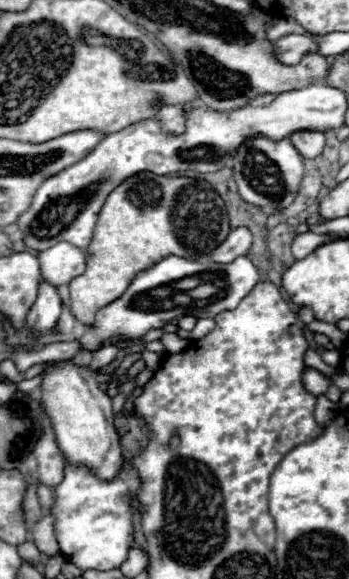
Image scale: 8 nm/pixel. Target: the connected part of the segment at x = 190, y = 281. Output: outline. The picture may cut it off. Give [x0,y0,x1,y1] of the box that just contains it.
[80,256,258,350]

